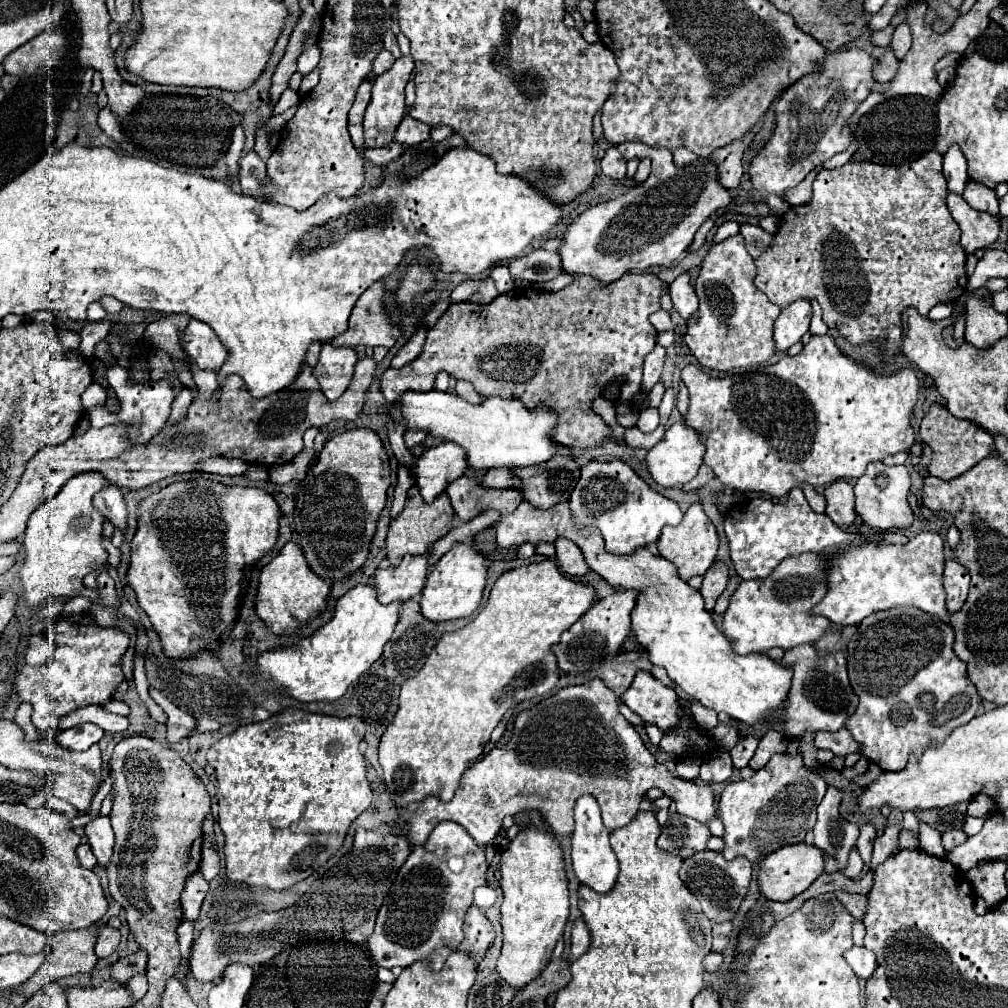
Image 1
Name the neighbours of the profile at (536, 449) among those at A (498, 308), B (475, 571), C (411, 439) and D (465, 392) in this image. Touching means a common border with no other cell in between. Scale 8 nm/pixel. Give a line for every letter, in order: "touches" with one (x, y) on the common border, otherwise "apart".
A: touches (515, 398)
B: apart
C: touches (420, 428)
D: touches (469, 401)

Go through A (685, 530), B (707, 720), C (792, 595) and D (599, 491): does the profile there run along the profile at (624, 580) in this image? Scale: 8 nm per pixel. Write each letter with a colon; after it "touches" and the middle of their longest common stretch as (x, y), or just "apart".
A: touches (674, 567)
B: touches (703, 705)
C: touches (734, 648)
D: touches (600, 533)

